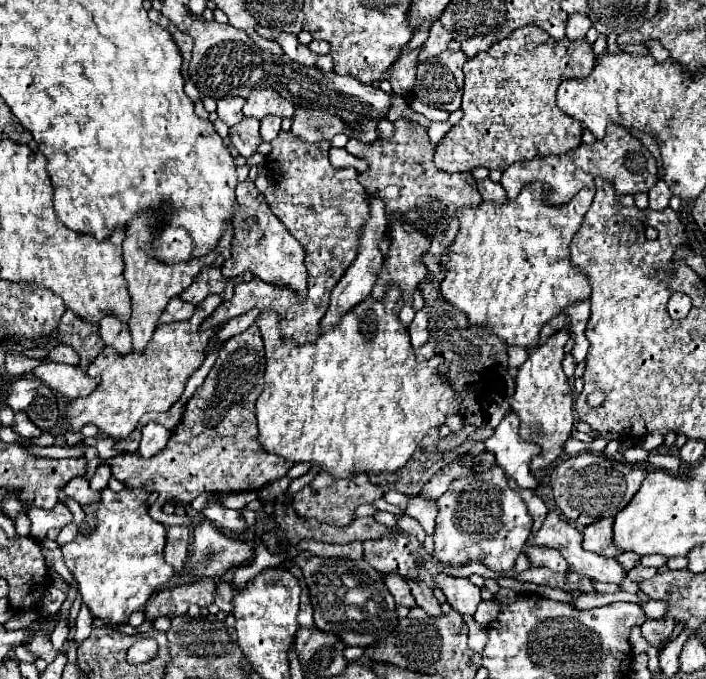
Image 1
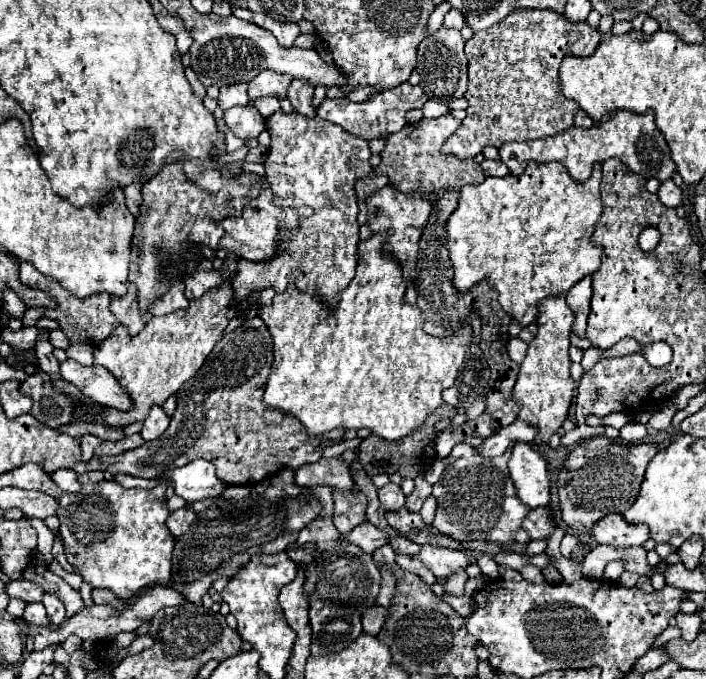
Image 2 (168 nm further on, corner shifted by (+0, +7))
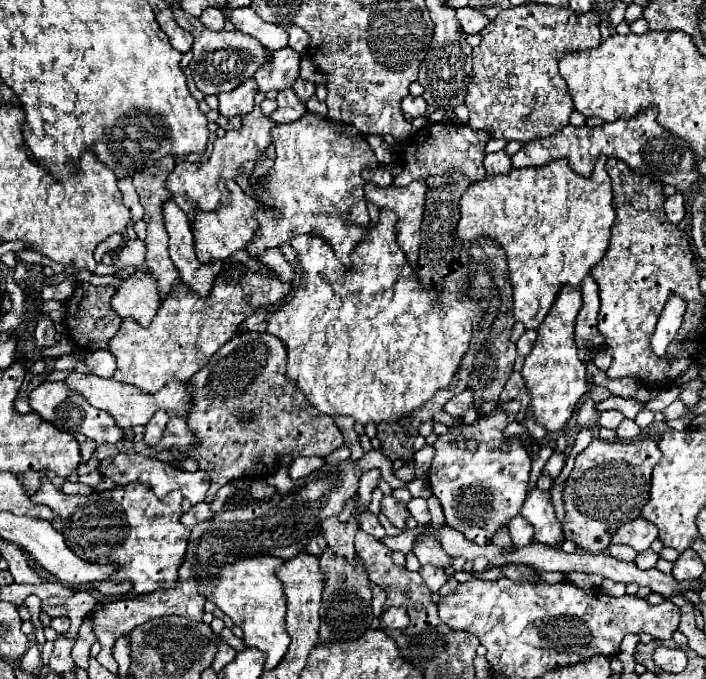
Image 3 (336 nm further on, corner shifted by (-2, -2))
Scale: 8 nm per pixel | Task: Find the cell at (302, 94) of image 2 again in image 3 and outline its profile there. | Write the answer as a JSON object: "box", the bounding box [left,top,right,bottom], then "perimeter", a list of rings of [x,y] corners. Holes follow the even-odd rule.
{"box":[292,78,314,102],"perimeter":[[[296,78],[294,84],[292,84],[294,92],[300,96],[302,102],[306,102],[310,96],[314,96],[314,82],[308,82],[308,80],[302,80],[302,78]]]}

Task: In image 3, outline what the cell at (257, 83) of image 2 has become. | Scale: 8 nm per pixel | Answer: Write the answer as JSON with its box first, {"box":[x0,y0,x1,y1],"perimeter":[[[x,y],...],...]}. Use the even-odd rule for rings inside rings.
{"box":[254,48,300,92],"perimeter":[[[280,48],[280,50],[272,50],[268,58],[270,62],[262,64],[254,74],[254,78],[258,80],[260,92],[290,88],[292,80],[296,80],[298,76],[300,54],[292,48]]]}

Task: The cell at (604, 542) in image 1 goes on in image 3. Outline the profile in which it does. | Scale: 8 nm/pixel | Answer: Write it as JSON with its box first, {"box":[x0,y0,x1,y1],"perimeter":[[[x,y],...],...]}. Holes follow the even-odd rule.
{"box":[612,518,658,552],"perimeter":[[[638,518],[618,528],[618,532],[612,536],[612,544],[628,544],[636,552],[644,552],[650,548],[656,536],[658,536],[658,528],[652,522]]]}

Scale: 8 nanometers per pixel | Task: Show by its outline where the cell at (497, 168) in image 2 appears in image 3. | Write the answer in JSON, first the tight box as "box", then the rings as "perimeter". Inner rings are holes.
{"box":[484,150,512,174],"perimeter":[[[500,150],[496,154],[486,154],[484,168],[488,174],[506,174],[508,170],[512,170],[512,162],[510,156],[504,150]]]}

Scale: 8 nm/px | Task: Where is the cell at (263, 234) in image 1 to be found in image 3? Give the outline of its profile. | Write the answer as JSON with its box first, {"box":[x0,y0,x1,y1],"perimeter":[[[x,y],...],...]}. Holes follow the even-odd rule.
{"box":[192,180,258,262],"perimeter":[[[226,180],[230,198],[220,208],[216,208],[212,212],[204,212],[200,208],[194,210],[192,234],[194,234],[194,250],[196,250],[196,256],[200,262],[228,258],[232,252],[246,248],[248,240],[252,240],[252,236],[254,236],[254,230],[258,230],[258,222],[252,218],[252,206],[248,206],[250,196],[232,184],[234,184],[234,180]]]}

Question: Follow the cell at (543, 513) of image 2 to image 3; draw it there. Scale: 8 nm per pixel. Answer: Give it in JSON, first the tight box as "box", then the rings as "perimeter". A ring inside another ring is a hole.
{"box":[508,514,532,546],"perimeter":[[[518,514],[508,522],[508,530],[510,530],[510,538],[512,542],[518,546],[526,546],[532,542],[532,526]]]}

